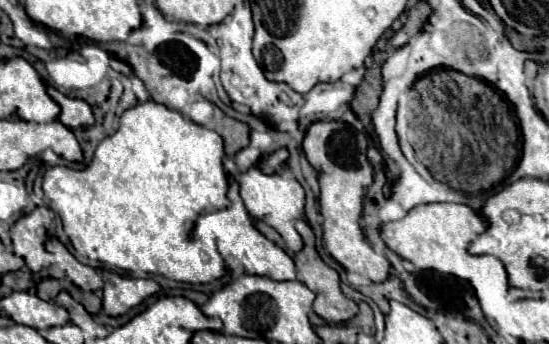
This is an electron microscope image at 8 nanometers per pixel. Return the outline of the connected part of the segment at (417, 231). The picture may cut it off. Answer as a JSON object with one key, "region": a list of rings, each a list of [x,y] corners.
{"region":[[[421,204],[409,210],[403,220],[383,224],[381,238],[395,254],[399,254],[403,260],[413,262],[419,270],[435,270],[435,272],[453,274],[457,278],[469,280],[477,292],[489,290],[487,302],[493,302],[491,290],[503,290],[503,298],[505,298],[505,292],[509,290],[507,272],[505,272],[503,262],[495,256],[471,256],[467,252],[469,240],[485,232],[487,226],[489,226],[487,218],[475,212],[471,206]]]}

